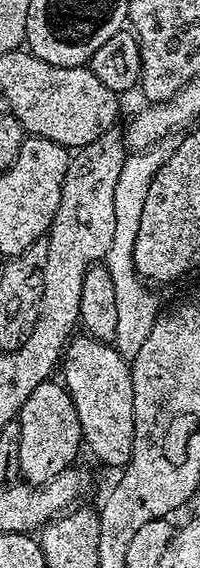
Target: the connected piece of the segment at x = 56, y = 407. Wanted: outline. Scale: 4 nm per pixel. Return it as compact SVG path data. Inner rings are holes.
M49 378L36 387L20 407L20 438L18 440L18 469L19 475L27 483L35 486L44 484L54 478L62 470L66 470L73 463L72 460L82 452L82 426L78 422L78 414L74 410L72 395L63 383Z

